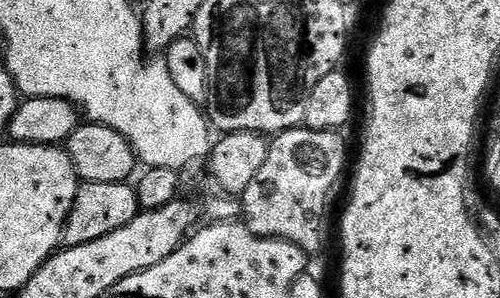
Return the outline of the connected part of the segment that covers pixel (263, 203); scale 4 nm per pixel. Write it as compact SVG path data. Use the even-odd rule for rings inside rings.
M297 128L271 139L266 164L242 190L242 221L263 238L281 238L315 256L328 238L328 197L344 174L348 150L335 130Z

